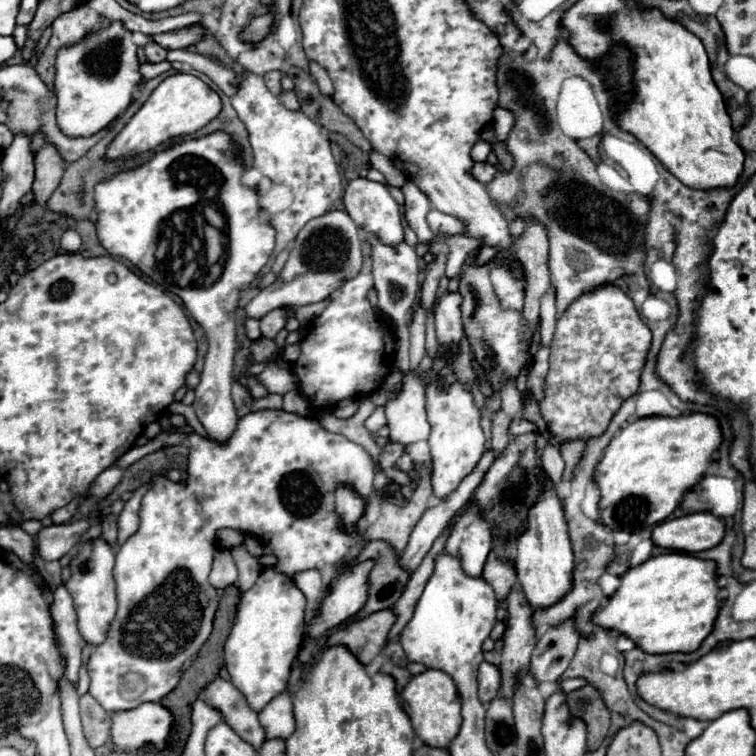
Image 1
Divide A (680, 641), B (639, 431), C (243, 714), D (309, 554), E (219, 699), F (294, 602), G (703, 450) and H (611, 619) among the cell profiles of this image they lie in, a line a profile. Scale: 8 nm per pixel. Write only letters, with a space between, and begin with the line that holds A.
A H
B G
C E
D
F

